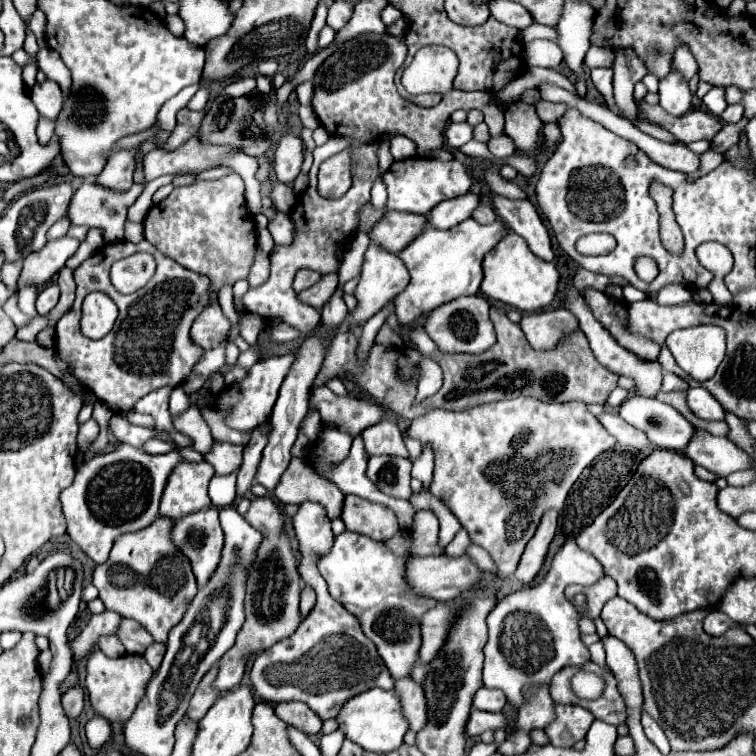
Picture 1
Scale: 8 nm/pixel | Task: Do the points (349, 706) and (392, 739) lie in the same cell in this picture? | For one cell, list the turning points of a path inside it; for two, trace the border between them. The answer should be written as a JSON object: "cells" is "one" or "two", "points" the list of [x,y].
{"cells":"one","points":[[370,708]]}

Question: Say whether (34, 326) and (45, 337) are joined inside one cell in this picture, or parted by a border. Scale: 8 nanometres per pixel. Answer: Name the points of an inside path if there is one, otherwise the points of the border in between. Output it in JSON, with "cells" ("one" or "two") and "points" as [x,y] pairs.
{"cells":"two","points":[[36,341],[36,336],[38,335],[38,332],[40,332],[40,330],[44,330],[44,328],[55,328]]}

